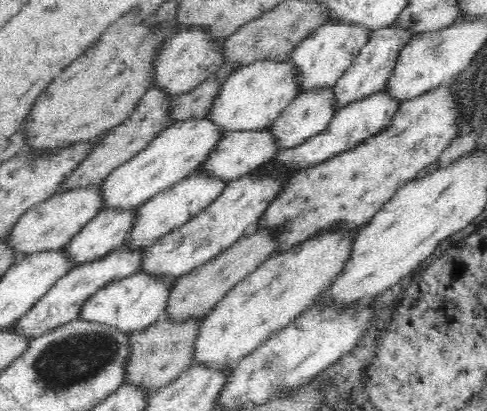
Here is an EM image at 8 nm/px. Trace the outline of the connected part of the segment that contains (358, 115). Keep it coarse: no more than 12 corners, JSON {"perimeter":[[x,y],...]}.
{"perimeter":[[385,91],[335,112],[301,145],[278,148],[258,177],[322,165],[391,124]]}

